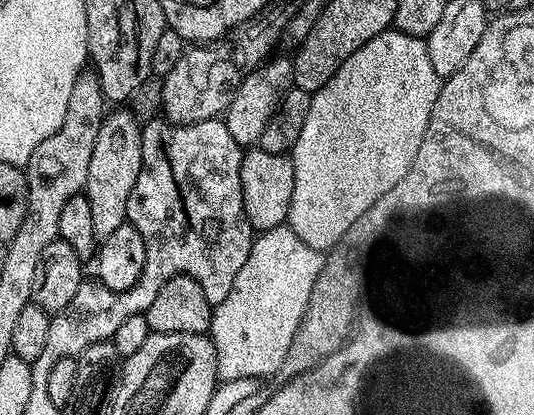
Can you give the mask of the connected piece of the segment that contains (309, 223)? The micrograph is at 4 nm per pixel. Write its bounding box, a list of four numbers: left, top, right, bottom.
[287,29,443,252]

